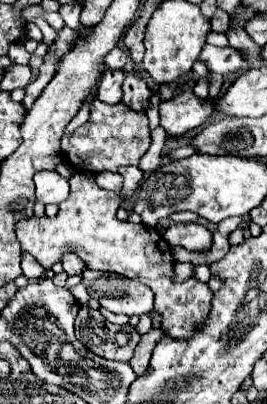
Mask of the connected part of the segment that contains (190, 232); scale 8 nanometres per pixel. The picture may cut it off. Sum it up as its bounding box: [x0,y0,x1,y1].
[163,223,212,252]

